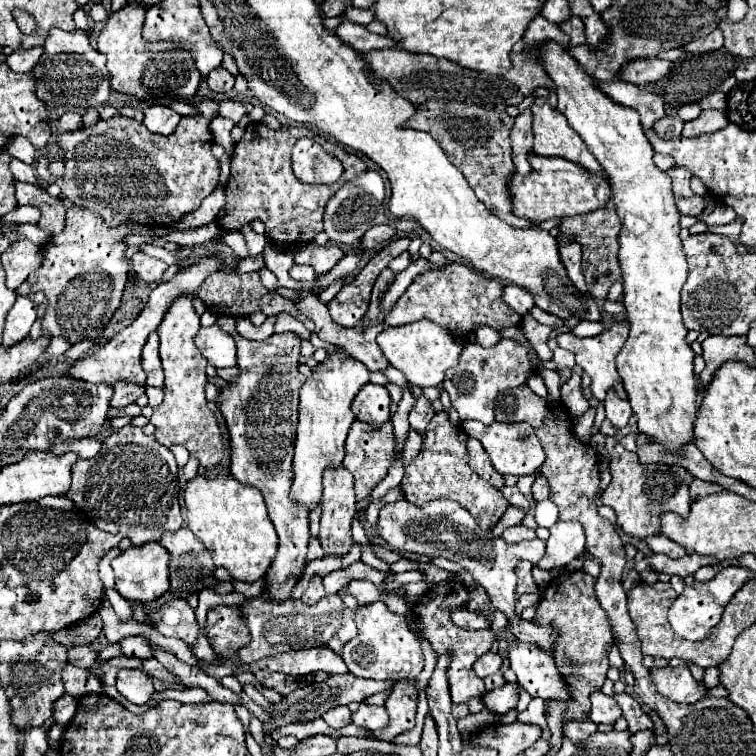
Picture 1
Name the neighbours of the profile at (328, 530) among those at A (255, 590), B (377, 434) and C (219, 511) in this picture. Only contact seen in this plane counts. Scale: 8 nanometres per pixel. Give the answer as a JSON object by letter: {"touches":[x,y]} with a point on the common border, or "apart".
{"A":"apart","B":{"touches":[353,480]},"C":"apart"}

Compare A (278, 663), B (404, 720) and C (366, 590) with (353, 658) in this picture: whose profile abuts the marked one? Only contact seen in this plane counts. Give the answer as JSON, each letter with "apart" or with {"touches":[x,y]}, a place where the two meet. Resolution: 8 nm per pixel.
{"A":{"touches":[344,662]},"B":{"touches":[404,678]},"C":{"touches":[369,603]}}

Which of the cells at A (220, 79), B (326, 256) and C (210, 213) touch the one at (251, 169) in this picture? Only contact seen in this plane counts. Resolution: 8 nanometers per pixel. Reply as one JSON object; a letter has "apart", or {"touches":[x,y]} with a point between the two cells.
{"A":"apart","B":{"touches":[304,244]},"C":{"touches":[223,205]}}

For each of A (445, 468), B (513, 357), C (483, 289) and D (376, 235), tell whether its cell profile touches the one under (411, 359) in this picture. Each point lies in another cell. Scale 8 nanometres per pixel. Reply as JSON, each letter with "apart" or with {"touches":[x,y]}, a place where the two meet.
{"A":"apart","B":{"touches":[455,365]},"C":{"touches":[433,322]},"D":"apart"}

